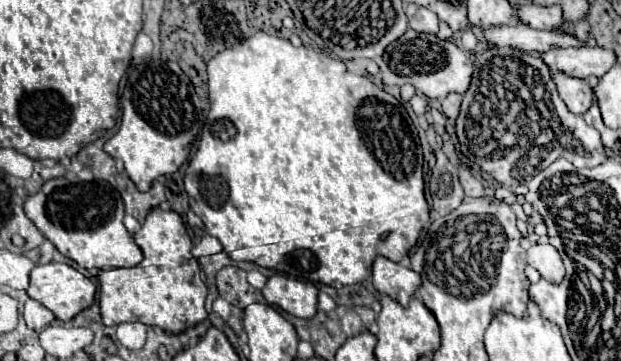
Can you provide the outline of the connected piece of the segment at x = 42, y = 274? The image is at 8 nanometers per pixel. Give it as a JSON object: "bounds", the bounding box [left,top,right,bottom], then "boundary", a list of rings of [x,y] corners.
{"bounds":[26,263,96,323],"boundary":[[[46,263],[46,265],[36,265],[32,269],[30,287],[26,293],[32,299],[36,299],[38,303],[42,303],[44,307],[48,307],[56,315],[56,319],[68,323],[78,313],[82,313],[84,309],[88,309],[94,303],[96,285],[88,277],[84,277],[80,271],[76,271],[74,267],[70,267],[66,263]]]}

